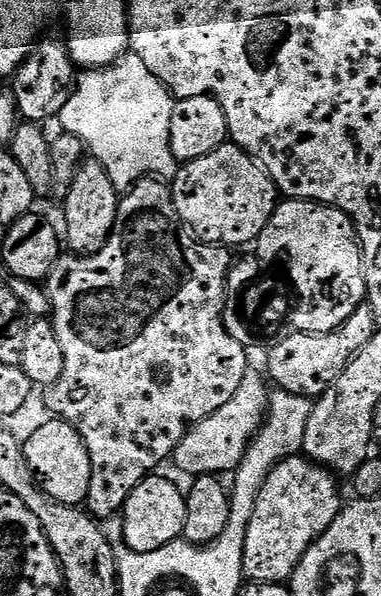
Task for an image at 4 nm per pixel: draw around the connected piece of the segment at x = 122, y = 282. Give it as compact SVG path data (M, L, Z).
M146 178L137 181L128 193L120 197L117 206L117 217L113 233L107 238L103 250L94 256L63 254L50 270L43 287L49 293L51 319L55 326L55 334L63 346L63 378L48 389L49 408L54 417L63 419L76 430L83 446L87 446L87 454L91 458L91 486L87 490L84 507L90 516L98 522L106 522L118 515L125 507L127 498L139 482L158 471L157 464L170 459L180 440L193 425L203 422L211 414L215 414L221 406L234 397L242 385L243 376L251 367L250 353L245 345L235 342L225 328L225 291L229 281L229 270L235 263L230 249L225 246L207 244L197 239L179 218L173 205L173 189L164 179Z

